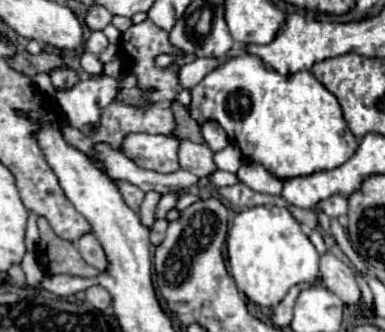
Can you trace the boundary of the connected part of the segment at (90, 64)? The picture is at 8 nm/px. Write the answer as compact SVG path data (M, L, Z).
M88 52L82 54L82 70L84 70L86 74L90 74L90 76L100 76L100 74L104 74L102 62L100 62L94 54L88 54Z

